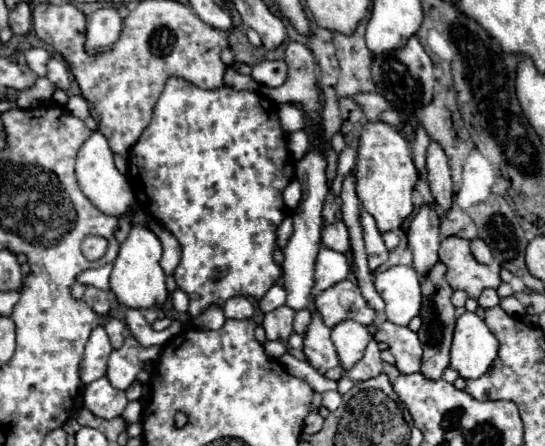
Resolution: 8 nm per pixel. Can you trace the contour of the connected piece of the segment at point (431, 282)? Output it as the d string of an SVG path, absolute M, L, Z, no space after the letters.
M436 262L422 278L420 278L420 286L422 286L422 308L420 308L420 316L422 316L422 328L418 330L418 338L424 346L424 356L422 356L422 368L420 372L426 378L438 380L444 372L444 368L450 362L450 344L452 344L452 332L454 332L454 324L456 324L456 316L454 316L454 306L450 302L452 298L452 288L446 282L446 268L442 262Z

